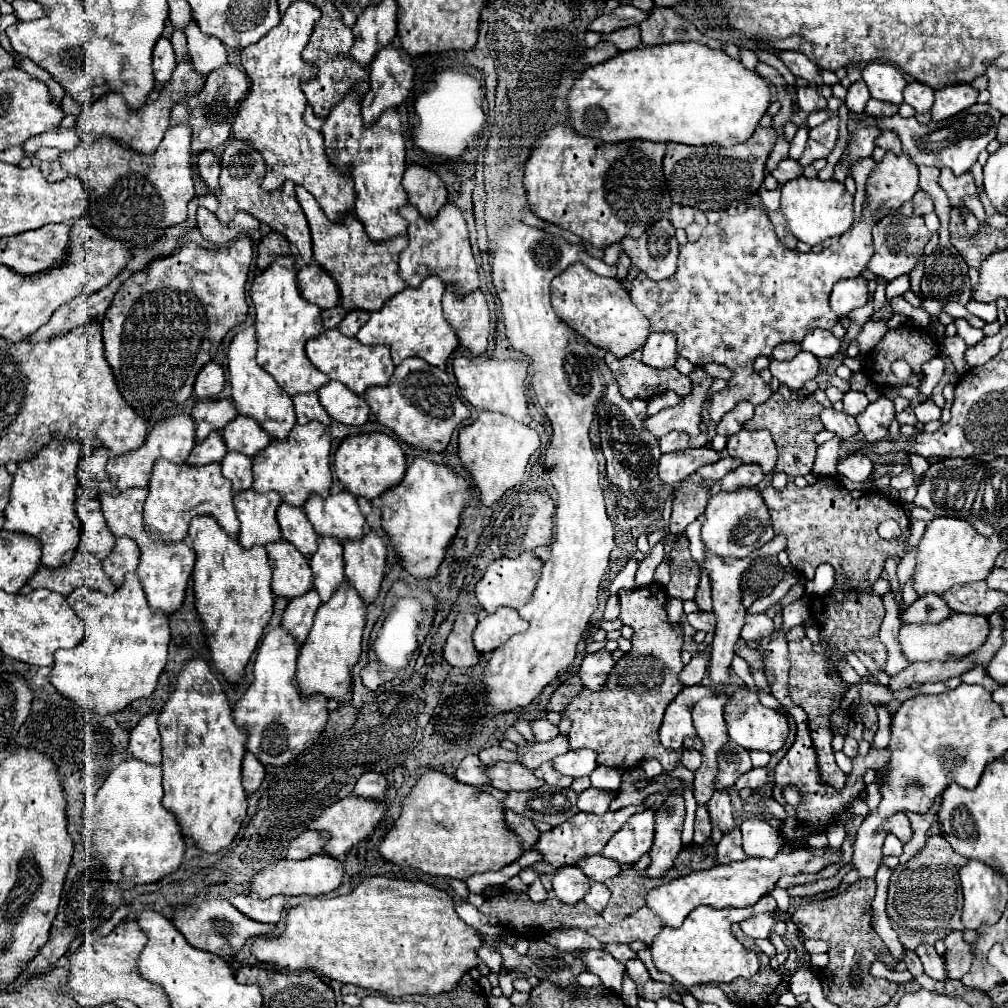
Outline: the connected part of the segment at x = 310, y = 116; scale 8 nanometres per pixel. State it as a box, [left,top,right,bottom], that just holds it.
[304,105,325,131]

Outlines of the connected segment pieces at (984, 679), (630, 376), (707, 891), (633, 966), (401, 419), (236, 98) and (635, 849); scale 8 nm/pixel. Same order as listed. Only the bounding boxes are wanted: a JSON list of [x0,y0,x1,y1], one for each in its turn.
[[961,666,1001,693],[604,353,690,399],[646,845,842,927],[626,957,650,985],[364,357,470,453],[174,63,250,155],[602,805,656,865]]

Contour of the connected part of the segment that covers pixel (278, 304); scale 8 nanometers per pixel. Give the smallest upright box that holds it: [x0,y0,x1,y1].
[250,257,332,427]

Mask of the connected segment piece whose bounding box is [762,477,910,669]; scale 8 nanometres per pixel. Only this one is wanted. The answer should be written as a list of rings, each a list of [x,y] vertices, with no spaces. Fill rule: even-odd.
[[[820,477],[814,485],[808,485],[804,489],[798,489],[794,483],[788,483],[782,491],[774,491],[772,487],[766,487],[766,489],[762,489],[762,497],[764,497],[764,501],[770,509],[774,531],[786,535],[786,552],[793,568],[802,573],[806,579],[814,579],[816,567],[820,563],[830,563],[836,571],[834,585],[846,585],[843,590],[851,590],[845,593],[835,593],[830,589],[830,593],[826,593],[824,598],[821,598],[824,603],[819,603],[818,599],[815,599],[812,603],[812,615],[814,615],[816,627],[820,629],[820,645],[824,647],[824,653],[818,657],[816,665],[820,669],[824,669],[824,663],[828,663],[828,669],[836,669],[836,663],[834,663],[836,659],[846,659],[846,653],[864,651],[864,653],[874,657],[874,661],[878,663],[880,669],[884,669],[886,667],[886,647],[878,639],[878,629],[880,629],[880,623],[884,619],[885,608],[882,597],[879,595],[879,599],[877,599],[876,595],[872,593],[872,585],[880,579],[880,573],[884,571],[884,563],[886,563],[888,557],[898,559],[898,557],[906,555],[906,541],[910,537],[910,521],[908,521],[902,505],[890,501],[886,495],[882,495],[878,491],[866,493],[860,499],[854,499],[832,477]],[[886,519],[894,519],[894,521],[900,523],[902,537],[898,541],[884,541],[876,533],[876,527]]]

